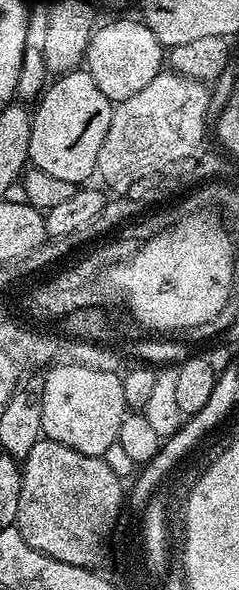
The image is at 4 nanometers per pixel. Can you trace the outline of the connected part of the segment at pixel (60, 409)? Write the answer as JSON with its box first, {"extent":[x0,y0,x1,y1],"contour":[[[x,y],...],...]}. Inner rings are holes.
{"extent":[39,363,127,457],"contour":[[[57,363],[48,373],[45,394],[39,397],[43,411],[42,434],[83,455],[105,457],[108,449],[117,445],[121,420],[127,416],[121,377],[78,363]]]}

